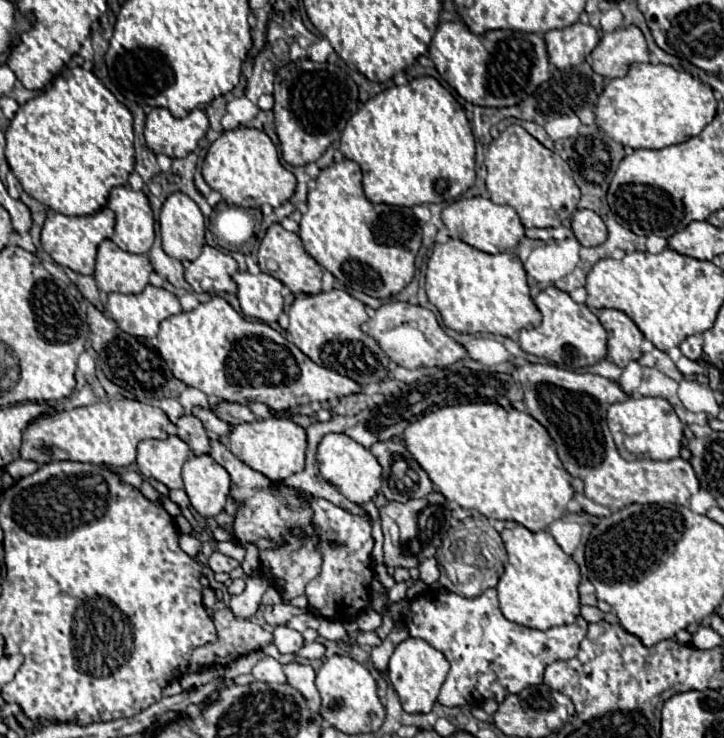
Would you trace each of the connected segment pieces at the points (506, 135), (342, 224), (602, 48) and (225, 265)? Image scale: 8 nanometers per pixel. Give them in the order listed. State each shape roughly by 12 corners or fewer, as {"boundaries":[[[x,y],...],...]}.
{"boundaries":[[[521,125],[487,149],[487,191],[525,227],[579,201],[571,167]],[[345,159],[321,169],[303,249],[345,287],[389,299],[415,273],[421,227],[387,229]],[[635,25],[603,33],[589,59],[609,79],[631,63],[647,63],[649,49]],[[203,245],[185,263],[193,291],[235,293],[237,261]]]}

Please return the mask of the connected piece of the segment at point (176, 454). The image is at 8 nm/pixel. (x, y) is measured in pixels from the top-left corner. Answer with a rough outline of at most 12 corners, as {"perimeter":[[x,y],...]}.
{"perimeter":[[177,435],[143,439],[137,467],[169,489],[181,489],[189,445]]}

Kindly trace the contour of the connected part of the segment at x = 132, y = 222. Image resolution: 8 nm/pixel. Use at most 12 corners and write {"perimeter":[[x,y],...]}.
{"perimeter":[[113,187],[113,241],[149,253],[155,219],[143,191]]}

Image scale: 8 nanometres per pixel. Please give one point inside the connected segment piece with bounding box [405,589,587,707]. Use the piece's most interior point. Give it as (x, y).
(490, 657)

